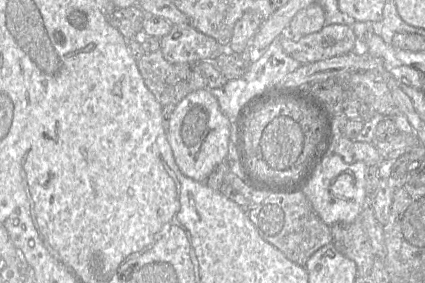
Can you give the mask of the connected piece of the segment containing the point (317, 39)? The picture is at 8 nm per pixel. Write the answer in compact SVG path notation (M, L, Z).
M345 24L325 25L319 32L291 40L281 36L283 51L301 65L351 53L360 44Z

